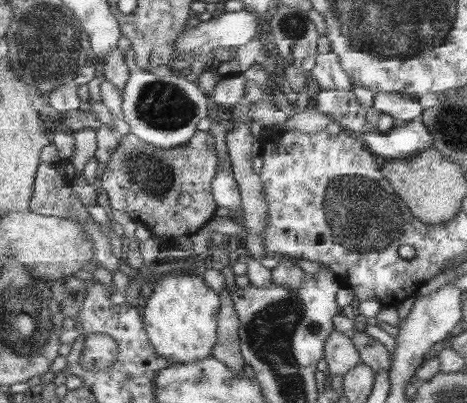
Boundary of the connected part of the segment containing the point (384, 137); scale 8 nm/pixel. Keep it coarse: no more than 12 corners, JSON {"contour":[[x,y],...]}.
{"contour":[[423,119],[386,133],[358,133],[380,158],[408,158],[434,148]]}

